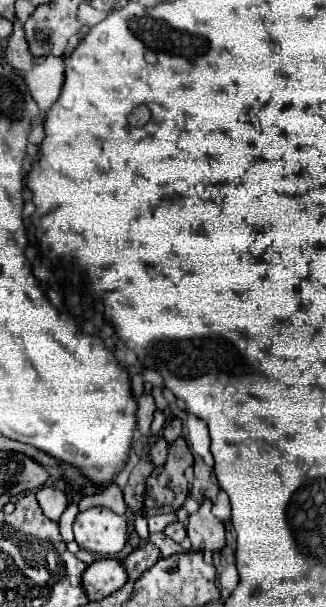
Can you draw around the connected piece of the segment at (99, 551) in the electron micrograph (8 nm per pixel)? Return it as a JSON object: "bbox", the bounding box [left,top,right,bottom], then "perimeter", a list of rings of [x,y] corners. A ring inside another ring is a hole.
{"bbox":[73,506,129,556],"perimeter":[[[99,506],[77,514],[73,532],[79,546],[97,556],[119,554],[129,538],[125,516]]]}

